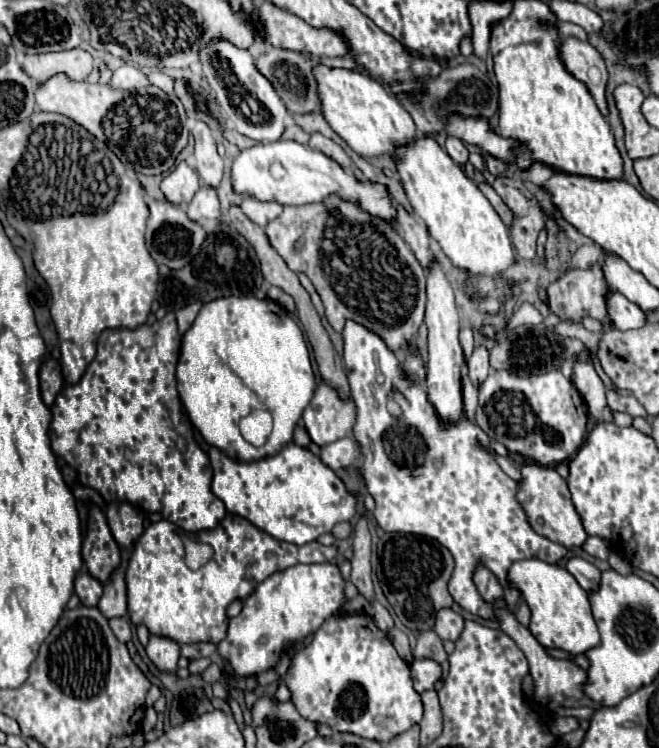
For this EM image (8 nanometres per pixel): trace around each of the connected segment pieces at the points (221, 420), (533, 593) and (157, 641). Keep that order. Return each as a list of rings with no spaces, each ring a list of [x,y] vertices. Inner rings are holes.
[[[225,296],[201,306],[191,328],[183,334],[175,378],[189,420],[201,432],[205,442],[223,450],[227,456],[237,458],[239,462],[253,462],[275,456],[285,444],[289,444],[293,440],[293,430],[299,418],[309,406],[317,388],[303,332],[293,316],[289,316],[289,312],[279,302],[269,298],[259,300],[255,296]],[[253,410],[267,410],[273,414],[273,430],[267,442],[259,448],[249,444],[239,432],[239,420]]]
[[[539,558],[519,560],[507,570],[507,582],[511,588],[519,590],[521,598],[527,602],[531,610],[529,632],[541,646],[561,648],[571,654],[583,654],[591,646],[599,644],[599,632],[591,616],[587,592],[561,564],[549,564]]]
[[[149,636],[147,644],[147,656],[153,660],[153,664],[159,670],[177,670],[179,660],[179,644],[165,636]]]

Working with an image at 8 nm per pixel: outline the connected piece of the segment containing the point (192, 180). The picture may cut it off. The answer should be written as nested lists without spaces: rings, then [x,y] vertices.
[[[179,162],[161,182],[161,192],[165,198],[177,206],[187,206],[199,188],[199,176],[187,162]]]

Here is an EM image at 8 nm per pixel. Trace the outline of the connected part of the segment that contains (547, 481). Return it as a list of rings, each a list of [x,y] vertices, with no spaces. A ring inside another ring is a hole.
[[[535,462],[523,464],[521,480],[517,482],[517,500],[527,514],[527,522],[531,524],[531,528],[537,534],[545,536],[547,540],[561,544],[565,548],[581,546],[587,540],[587,532],[583,530],[583,524],[579,522],[579,514],[575,514],[575,508],[571,506],[567,482],[555,472],[555,468],[541,466]]]

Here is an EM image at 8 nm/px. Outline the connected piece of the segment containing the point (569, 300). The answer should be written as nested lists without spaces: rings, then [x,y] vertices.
[[[593,266],[589,270],[569,270],[559,280],[549,284],[547,288],[547,306],[553,314],[557,314],[563,322],[581,322],[585,316],[597,318],[603,324],[609,324],[607,306],[605,306],[605,292],[607,282],[603,282],[603,272],[599,266]]]

